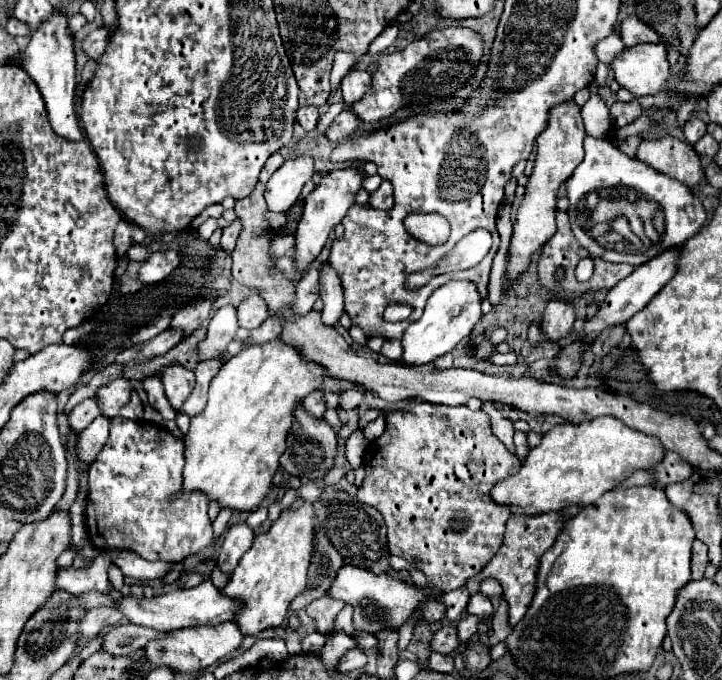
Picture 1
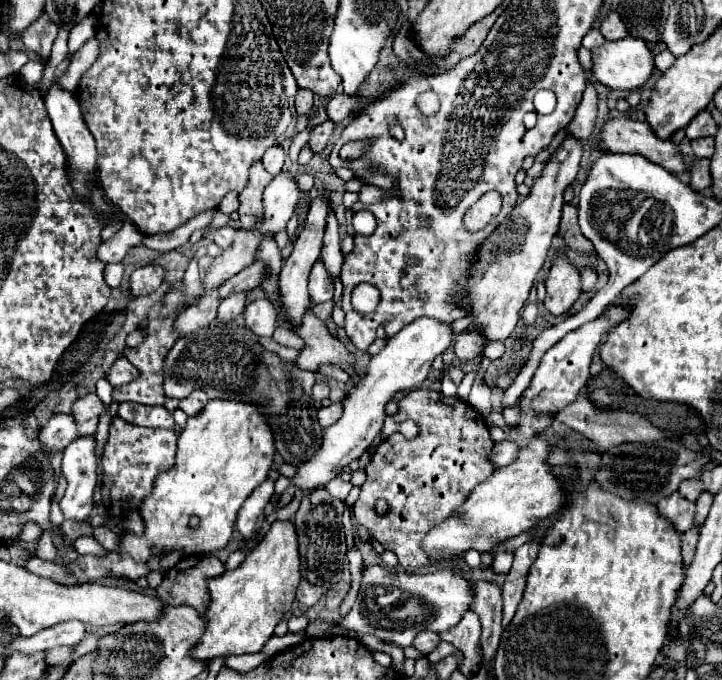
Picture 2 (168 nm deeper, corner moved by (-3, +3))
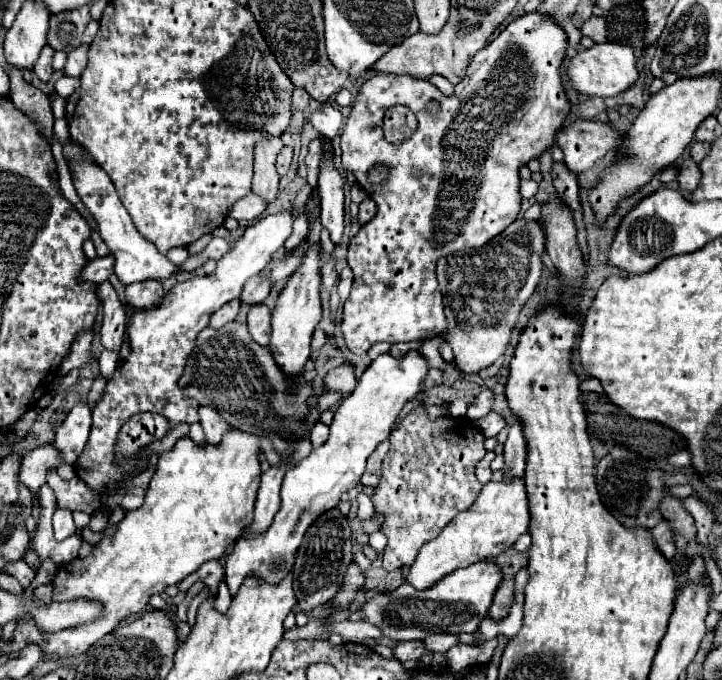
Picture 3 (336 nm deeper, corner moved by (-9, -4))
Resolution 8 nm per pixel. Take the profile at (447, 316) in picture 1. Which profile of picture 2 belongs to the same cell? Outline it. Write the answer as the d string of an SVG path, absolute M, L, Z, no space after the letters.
M420 318L400 330L396 336L388 338L386 346L378 354L370 356L368 368L362 378L342 398L342 416L324 430L320 448L314 452L312 458L308 458L296 468L296 476L292 480L294 486L300 488L302 494L324 488L332 480L332 474L338 476L346 466L350 466L352 460L360 458L366 450L370 450L374 438L382 432L386 404L396 394L418 388L428 376L432 360L452 344L452 338L454 334L450 330L450 324L432 322L432 318Z

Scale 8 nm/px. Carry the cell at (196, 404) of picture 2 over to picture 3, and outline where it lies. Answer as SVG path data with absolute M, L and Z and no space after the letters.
M200 407L198 415L200 415L200 425L206 433L206 441L220 443L222 433L228 429L228 423L218 415L218 411L214 411L210 407Z

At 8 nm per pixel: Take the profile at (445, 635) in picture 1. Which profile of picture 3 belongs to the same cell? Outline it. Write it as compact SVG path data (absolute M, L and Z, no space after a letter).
M402 641L394 647L394 655L402 663L408 659L418 661L424 653L426 653L426 645L422 645L422 641Z

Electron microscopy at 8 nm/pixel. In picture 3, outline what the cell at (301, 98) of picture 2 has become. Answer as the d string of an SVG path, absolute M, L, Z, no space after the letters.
M294 89L294 97L292 97L292 105L296 111L308 111L312 105L312 99L308 97L306 91L302 89Z

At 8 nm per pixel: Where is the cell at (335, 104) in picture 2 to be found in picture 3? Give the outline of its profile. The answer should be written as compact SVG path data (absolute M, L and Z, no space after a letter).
M324 103L322 107L318 107L318 109L310 115L310 123L312 123L322 135L334 139L334 137L338 135L338 129L340 129L342 123L344 123L344 117L342 117L342 113L340 113L338 107Z

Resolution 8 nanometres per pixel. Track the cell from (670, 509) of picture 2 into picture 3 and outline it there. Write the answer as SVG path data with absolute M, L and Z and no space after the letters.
M662 519L654 529L652 529L652 537L658 545L658 549L664 553L666 559L672 559L676 553L676 543L674 543L674 531L670 527L670 521Z

